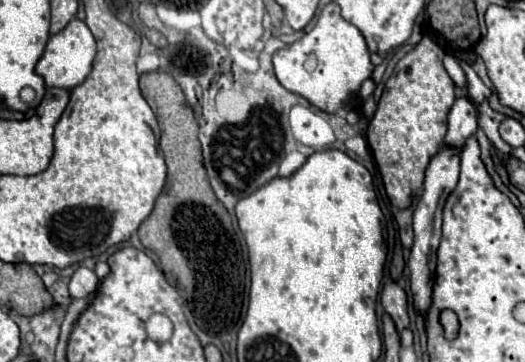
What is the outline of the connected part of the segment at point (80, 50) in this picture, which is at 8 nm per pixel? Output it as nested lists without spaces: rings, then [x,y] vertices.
[[[73,18],[61,32],[57,32],[49,38],[45,52],[35,70],[39,76],[45,78],[47,86],[71,90],[71,88],[79,86],[79,82],[83,82],[83,78],[87,78],[87,74],[91,72],[91,66],[93,66],[93,58],[95,58],[95,38],[83,20]]]

